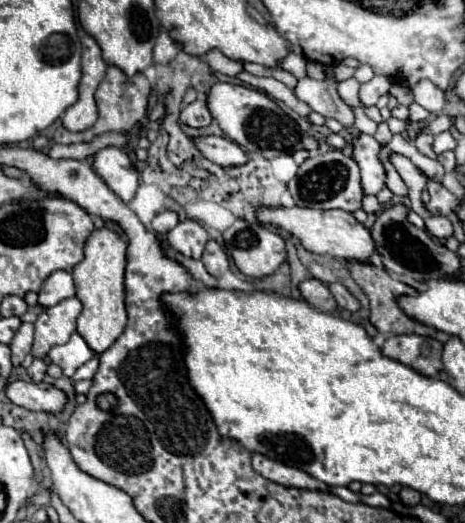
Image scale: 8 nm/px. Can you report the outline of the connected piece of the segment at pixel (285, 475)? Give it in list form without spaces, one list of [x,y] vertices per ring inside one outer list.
[[[253,454],[253,468],[257,474],[261,474],[263,478],[281,484],[281,486],[293,486],[293,488],[307,488],[307,490],[321,490],[327,492],[329,486],[325,482],[319,482],[317,478],[309,476],[307,472],[293,468],[293,466],[285,466],[281,462],[263,458],[261,454]]]

